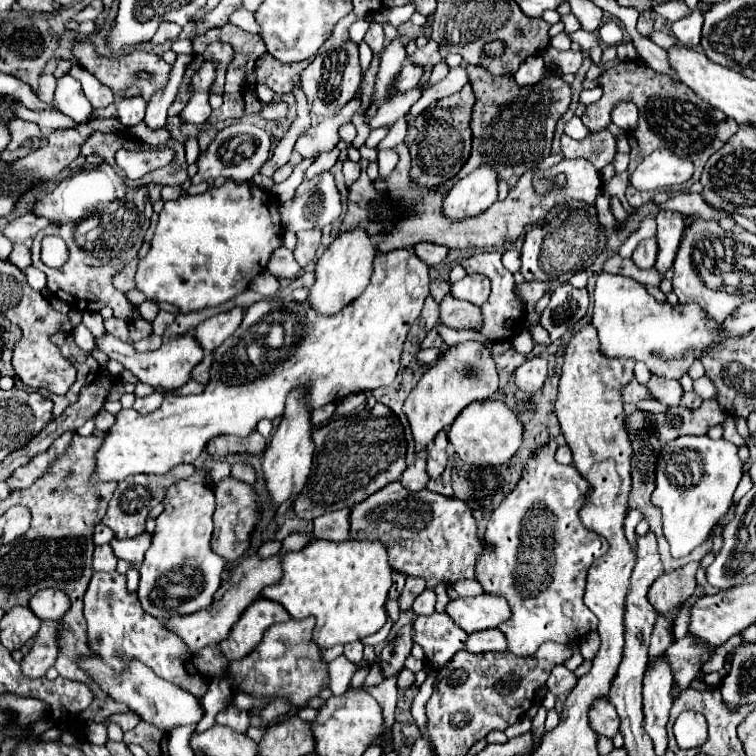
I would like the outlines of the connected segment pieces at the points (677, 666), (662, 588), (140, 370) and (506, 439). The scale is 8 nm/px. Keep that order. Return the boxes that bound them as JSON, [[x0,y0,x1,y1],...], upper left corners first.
[[664,635,712,689],[648,563,698,613],[94,333,204,391],[448,401,522,465]]

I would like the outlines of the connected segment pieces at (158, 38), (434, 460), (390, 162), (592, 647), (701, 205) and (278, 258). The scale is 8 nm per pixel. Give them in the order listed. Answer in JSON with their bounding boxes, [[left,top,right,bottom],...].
[[152,21,182,45],[426,431,446,479],[378,147,398,177],[578,633,600,659],[658,193,728,221],[268,247,300,279]]

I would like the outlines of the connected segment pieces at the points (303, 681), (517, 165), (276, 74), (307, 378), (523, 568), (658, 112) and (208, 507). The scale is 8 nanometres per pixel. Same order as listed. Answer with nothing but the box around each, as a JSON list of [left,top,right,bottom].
[[228,617,328,707],[446,65,570,187],[254,53,311,93],[92,249,430,483],[476,439,608,655],[582,61,738,181],[138,467,228,621]]

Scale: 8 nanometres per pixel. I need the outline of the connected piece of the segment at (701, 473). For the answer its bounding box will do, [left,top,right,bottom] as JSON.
[652,435,742,559]

